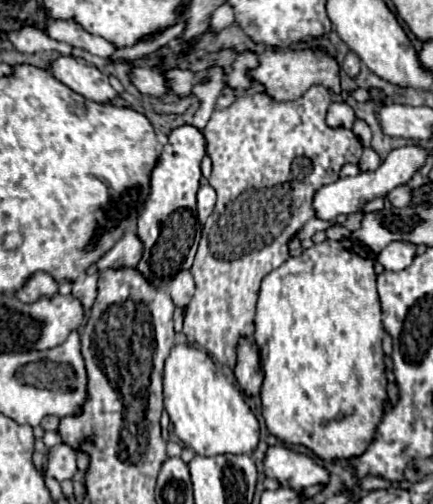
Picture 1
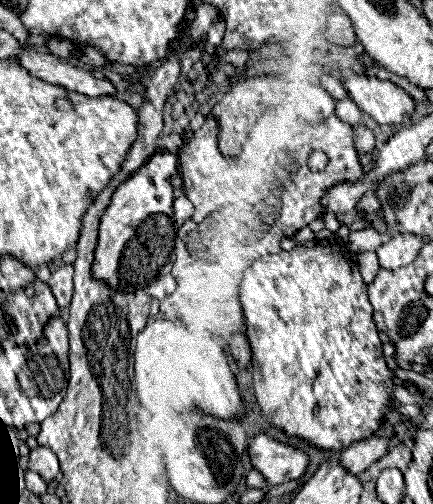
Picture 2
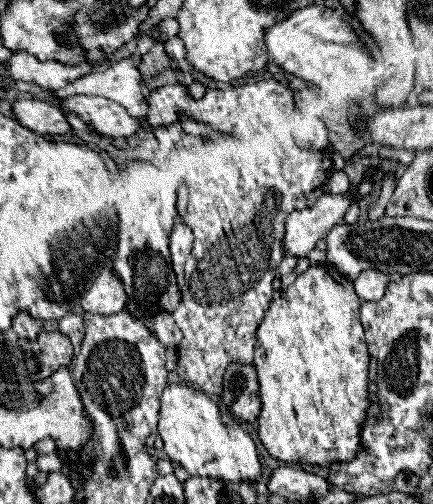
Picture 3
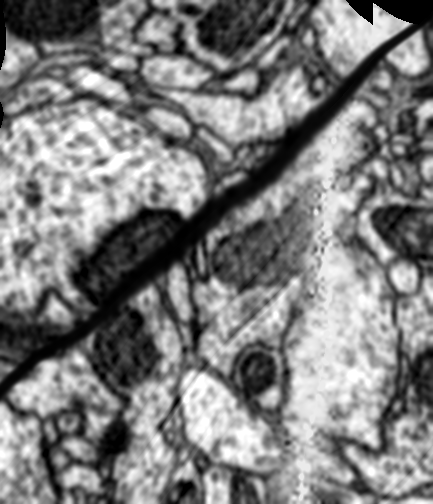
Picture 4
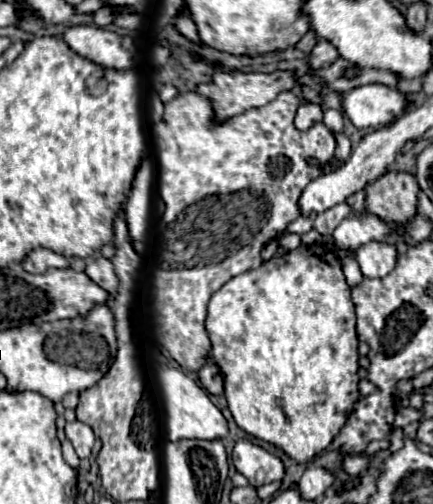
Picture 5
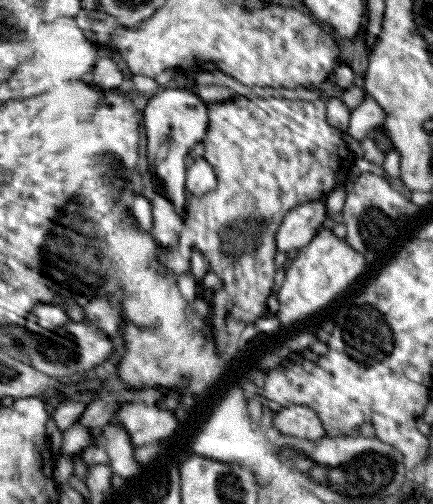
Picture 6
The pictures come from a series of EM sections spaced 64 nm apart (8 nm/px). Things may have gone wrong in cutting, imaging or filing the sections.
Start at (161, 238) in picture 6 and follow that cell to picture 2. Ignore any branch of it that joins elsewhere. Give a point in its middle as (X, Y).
(162, 288)

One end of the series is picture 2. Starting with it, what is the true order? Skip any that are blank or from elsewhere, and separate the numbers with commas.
2, 5, 1, 3, 4, 6

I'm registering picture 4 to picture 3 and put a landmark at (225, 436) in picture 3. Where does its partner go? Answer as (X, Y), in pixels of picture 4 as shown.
(239, 419)

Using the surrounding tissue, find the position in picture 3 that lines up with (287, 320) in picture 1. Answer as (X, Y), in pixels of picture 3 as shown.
(281, 357)

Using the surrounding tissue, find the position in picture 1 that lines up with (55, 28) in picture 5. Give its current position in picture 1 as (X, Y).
(27, 53)

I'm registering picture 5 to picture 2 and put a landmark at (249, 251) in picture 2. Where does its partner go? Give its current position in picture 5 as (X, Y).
(219, 272)

